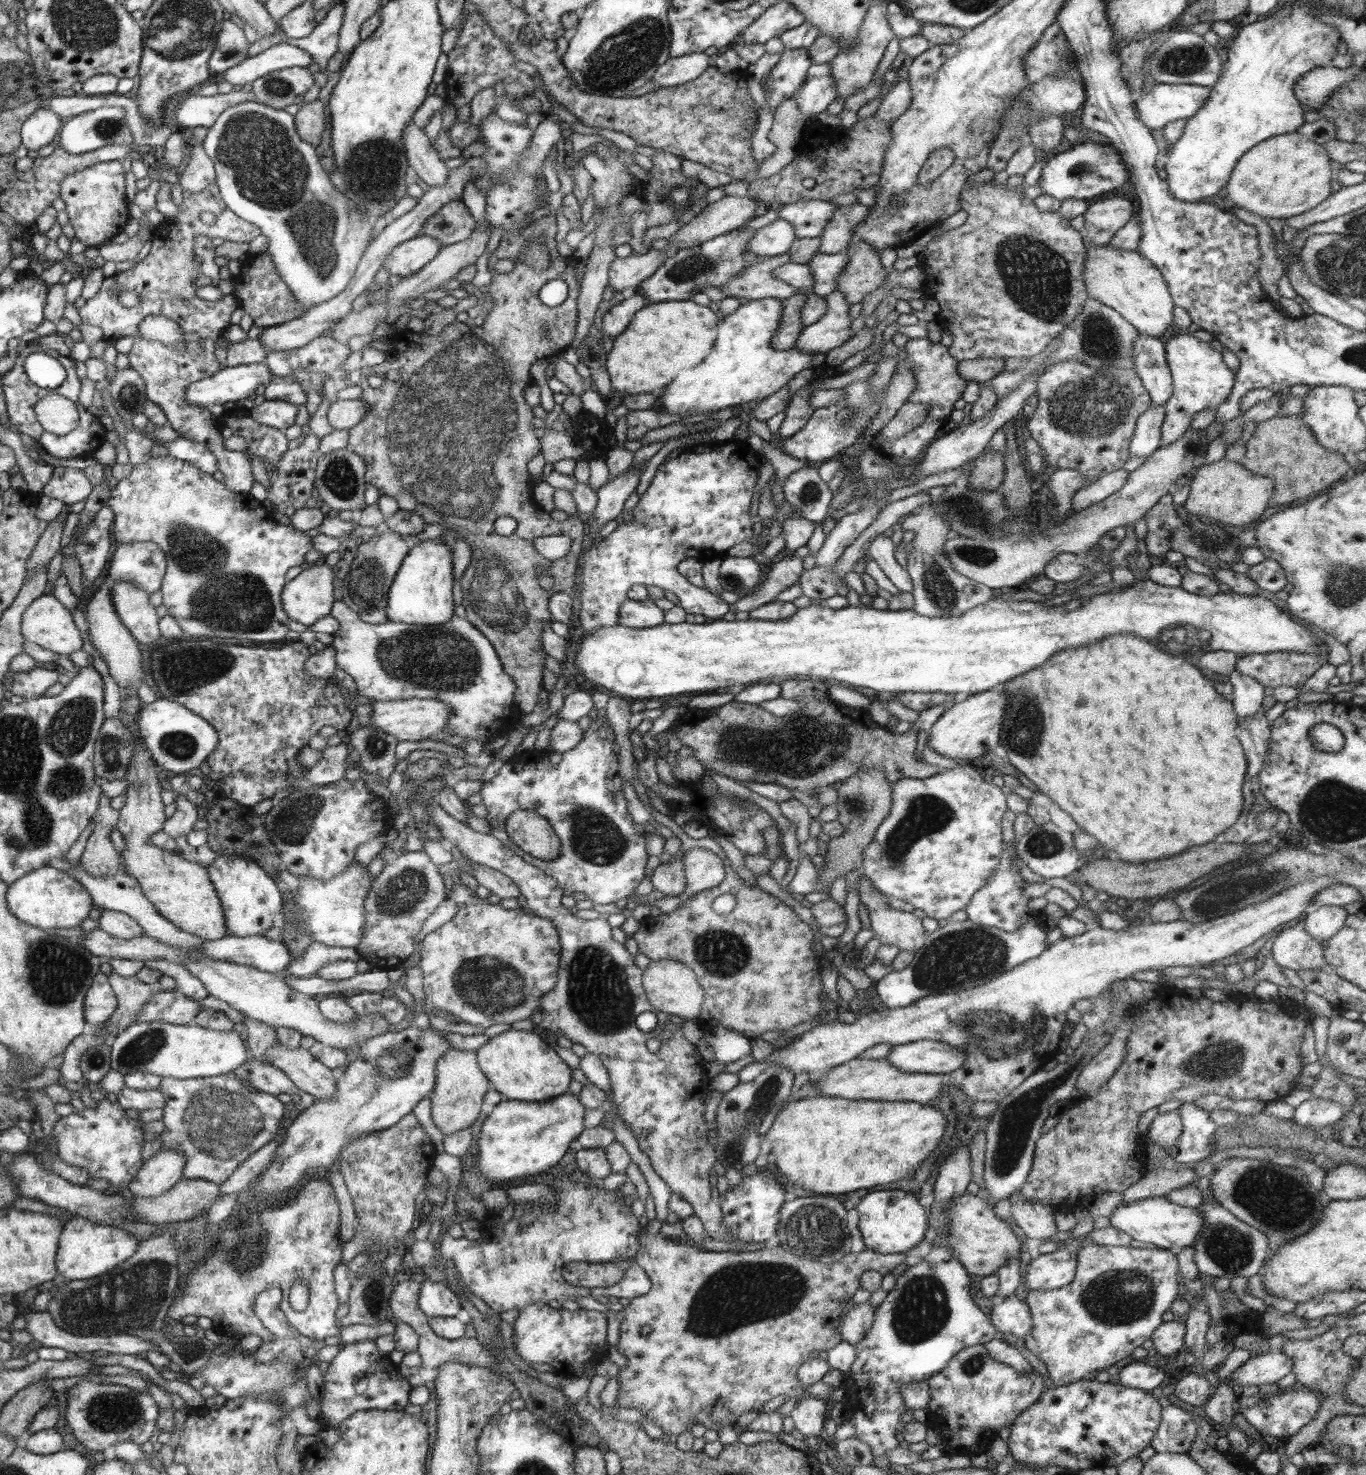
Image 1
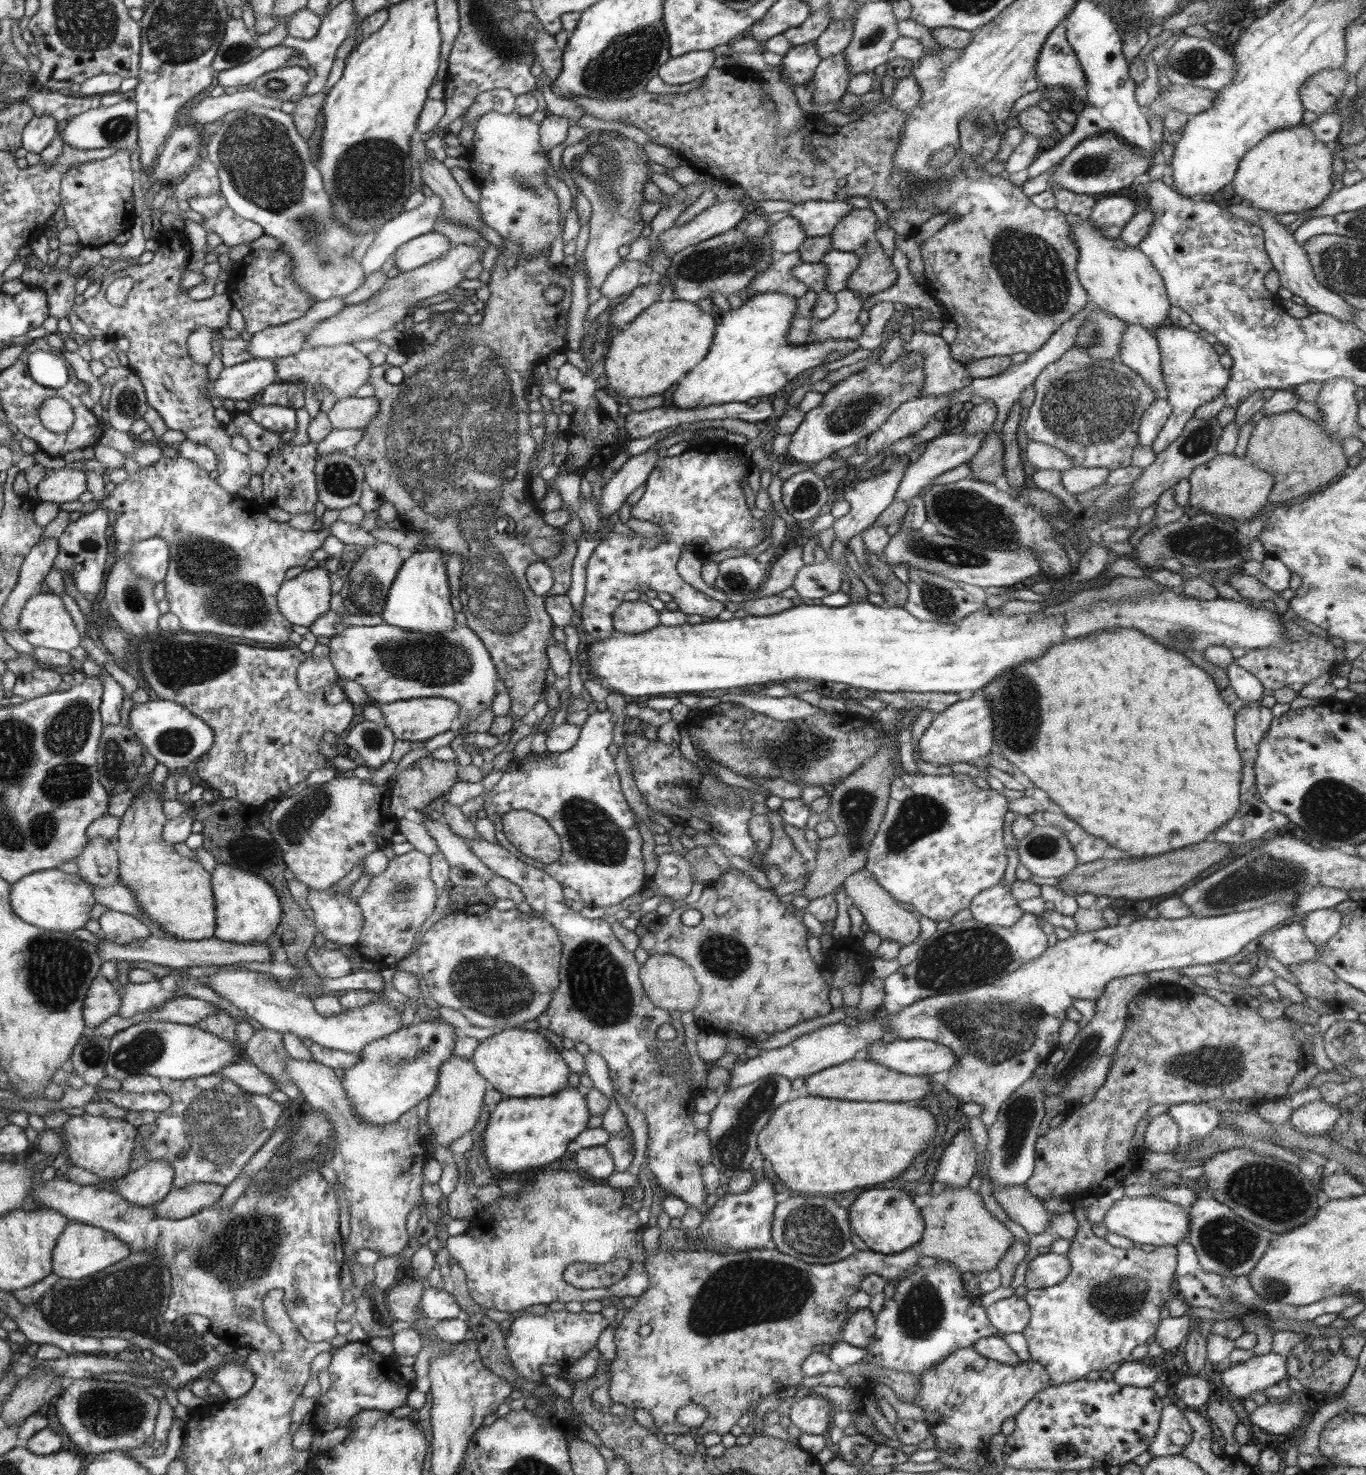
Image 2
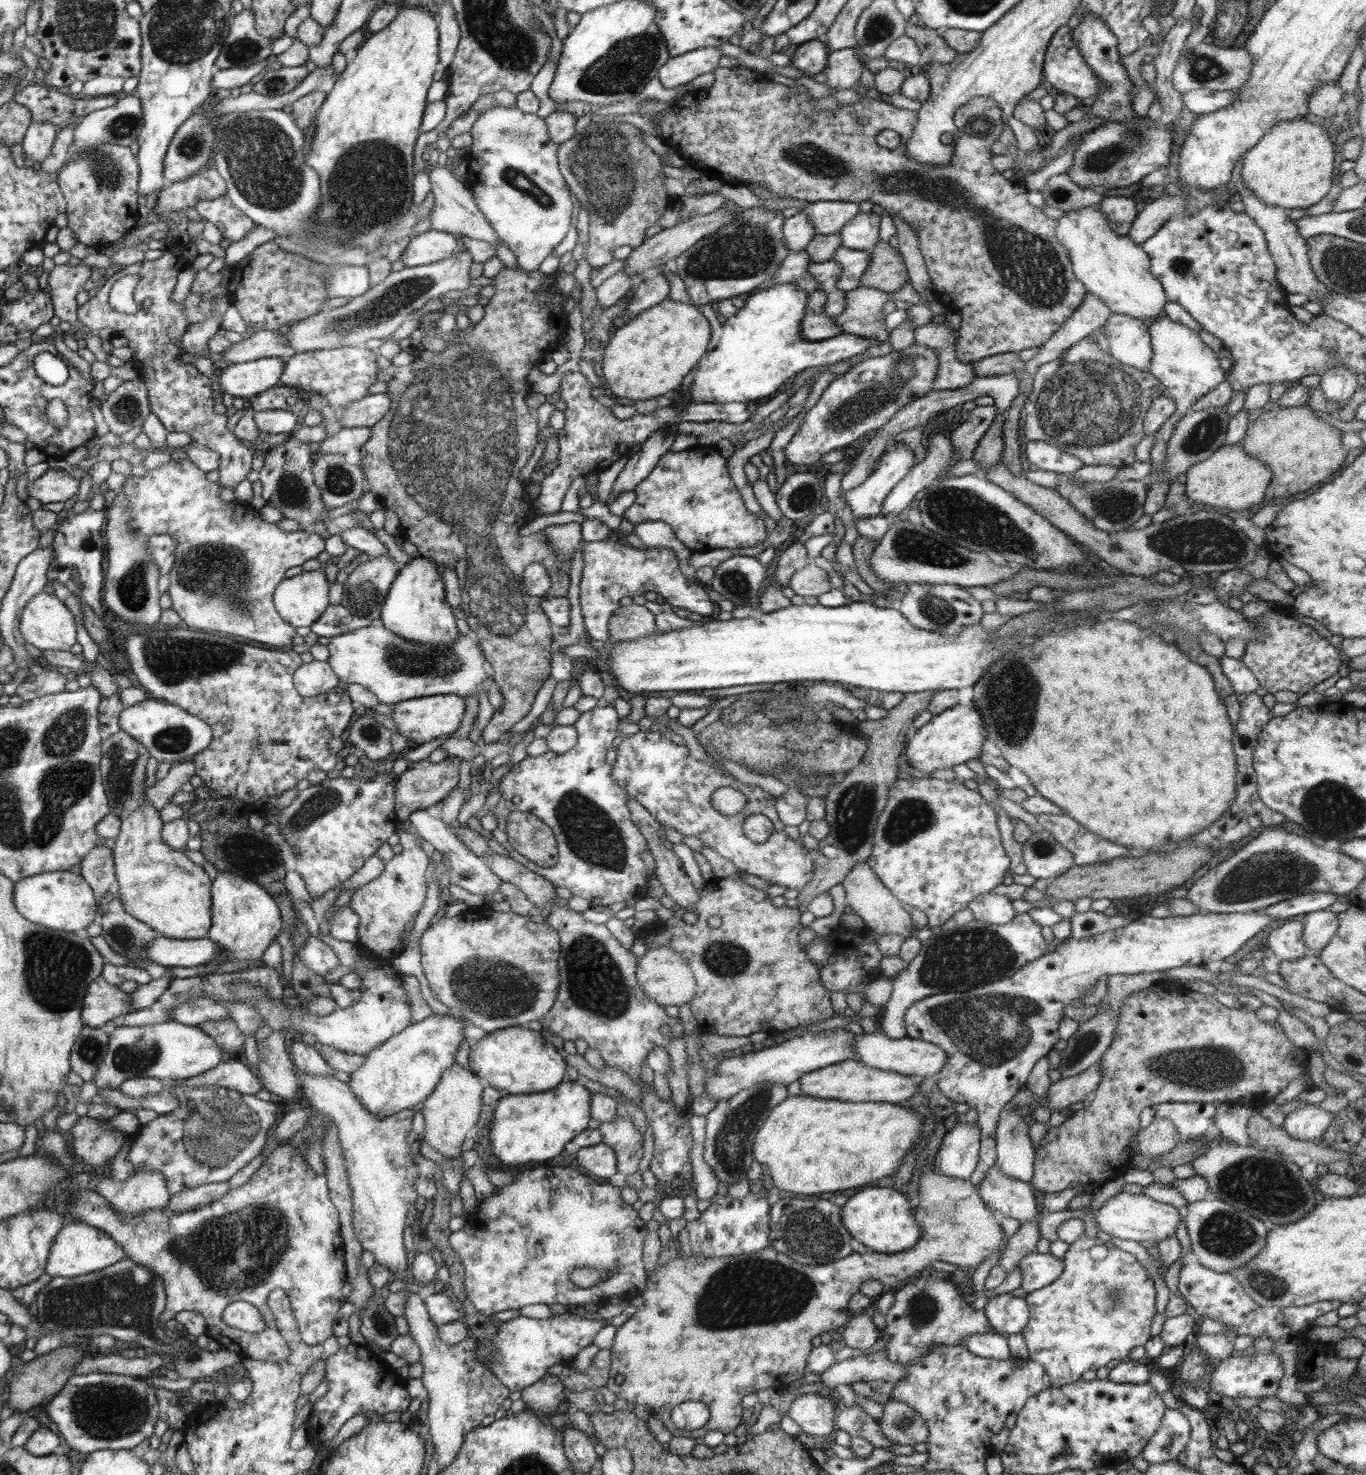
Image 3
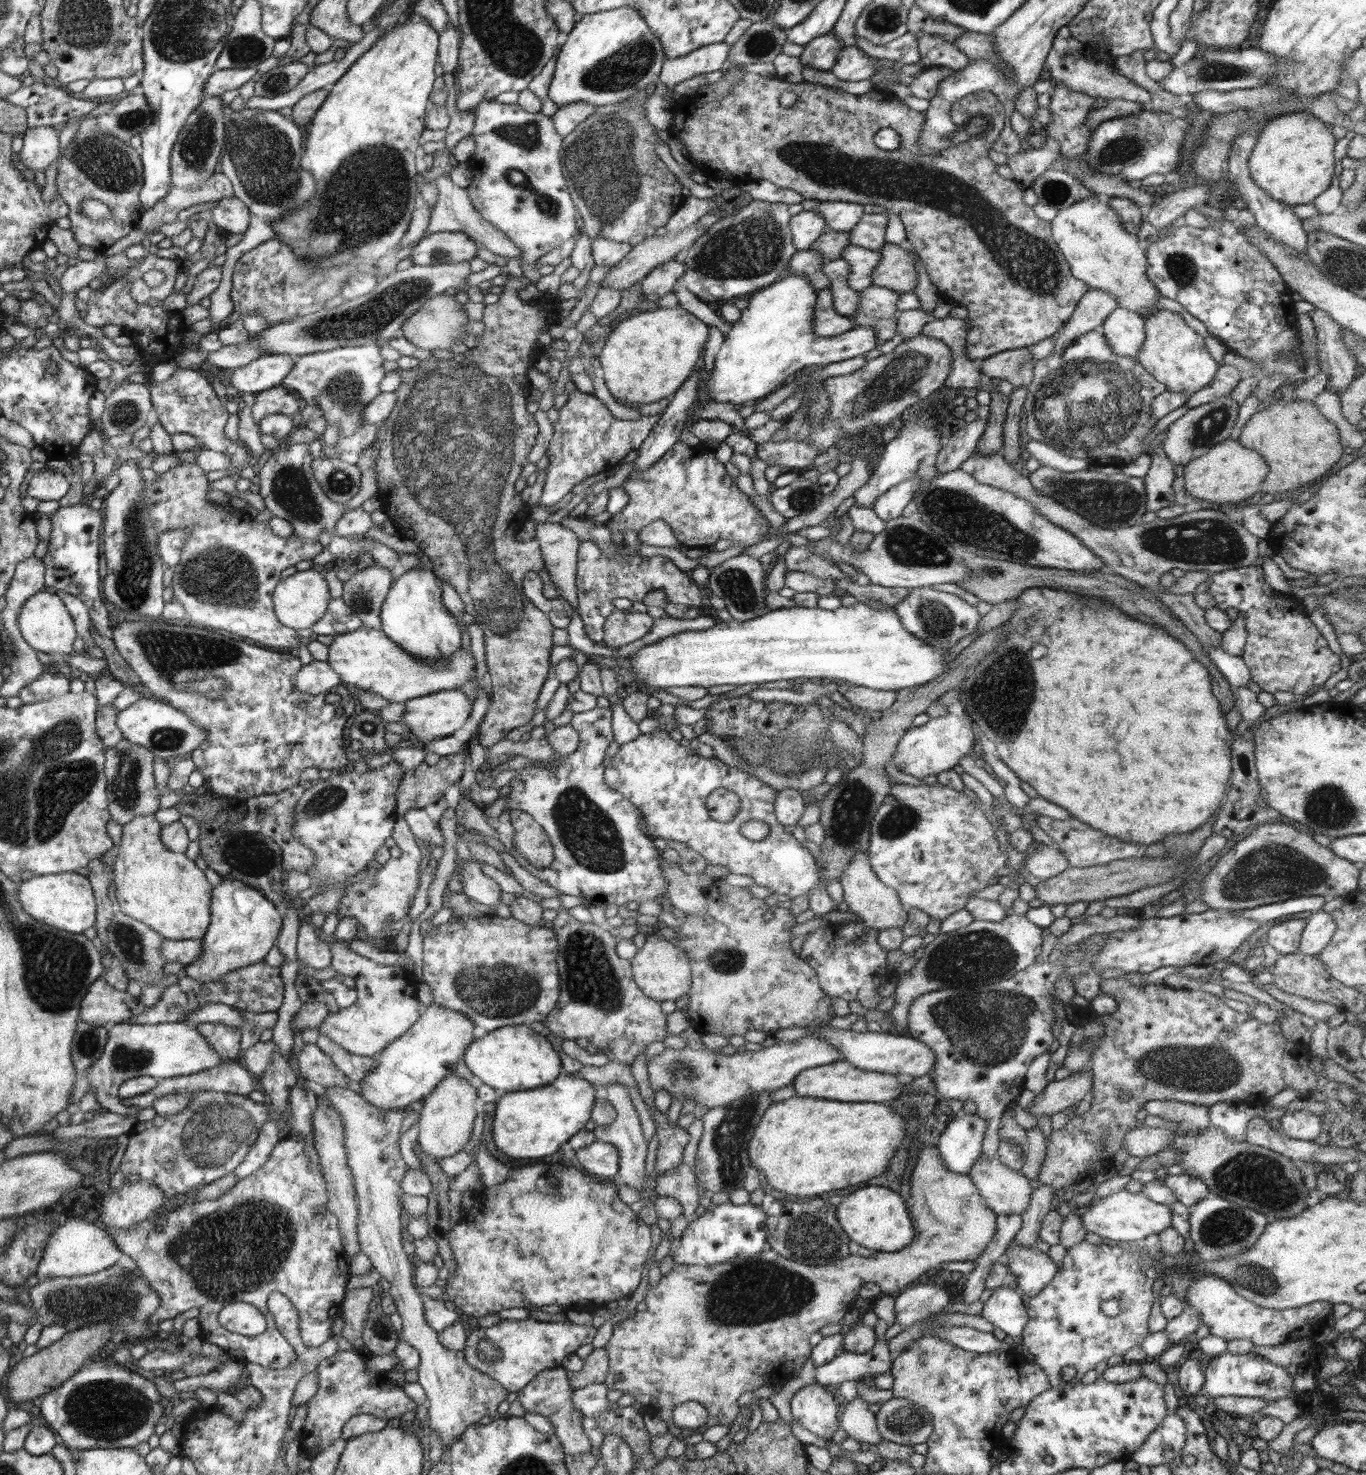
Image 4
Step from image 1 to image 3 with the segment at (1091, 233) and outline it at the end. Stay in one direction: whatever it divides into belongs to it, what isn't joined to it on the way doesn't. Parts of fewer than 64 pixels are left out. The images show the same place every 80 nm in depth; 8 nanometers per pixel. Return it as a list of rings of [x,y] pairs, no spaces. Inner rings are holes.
[[[1122,195],[1103,197],[1099,207],[1107,214],[1112,228],[1123,235],[1131,231],[1132,223],[1139,213],[1136,201]]]

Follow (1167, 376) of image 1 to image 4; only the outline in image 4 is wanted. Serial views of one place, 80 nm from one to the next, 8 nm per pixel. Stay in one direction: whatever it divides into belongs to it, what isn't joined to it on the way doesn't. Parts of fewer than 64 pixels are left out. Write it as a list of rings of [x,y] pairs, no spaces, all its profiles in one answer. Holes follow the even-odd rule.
[[[1119,306],[1102,323],[1102,334],[1120,356],[1134,357],[1145,339],[1145,317]]]

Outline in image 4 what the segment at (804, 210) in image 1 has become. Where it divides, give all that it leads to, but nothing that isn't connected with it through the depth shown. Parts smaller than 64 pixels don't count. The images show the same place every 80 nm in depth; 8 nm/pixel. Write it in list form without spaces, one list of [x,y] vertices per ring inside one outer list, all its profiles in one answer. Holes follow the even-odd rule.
[[[820,201],[814,211],[819,212],[826,219],[825,232],[849,232],[864,216],[864,205],[853,202]]]

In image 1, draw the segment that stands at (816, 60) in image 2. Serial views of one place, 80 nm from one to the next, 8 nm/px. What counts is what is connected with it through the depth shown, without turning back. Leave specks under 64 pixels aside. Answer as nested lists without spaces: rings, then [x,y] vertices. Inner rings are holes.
[[[806,48],[785,50],[781,54],[780,61],[762,80],[762,87],[768,97],[769,106],[776,108],[780,101],[794,97],[804,84],[810,67],[812,67],[812,60]]]

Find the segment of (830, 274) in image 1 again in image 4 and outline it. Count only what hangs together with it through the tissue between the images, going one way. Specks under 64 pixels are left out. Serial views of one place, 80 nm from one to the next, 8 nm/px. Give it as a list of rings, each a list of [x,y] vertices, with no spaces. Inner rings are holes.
[[[851,244],[843,250],[841,258],[848,261],[850,266],[848,284],[854,290],[864,290],[873,285],[872,273],[874,268],[879,266],[881,259],[879,251]]]

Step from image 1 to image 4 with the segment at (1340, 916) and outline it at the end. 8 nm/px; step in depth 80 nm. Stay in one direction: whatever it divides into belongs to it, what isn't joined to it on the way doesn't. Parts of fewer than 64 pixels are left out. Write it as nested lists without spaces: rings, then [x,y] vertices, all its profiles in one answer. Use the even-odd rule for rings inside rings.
[[[1323,910],[1312,913],[1305,920],[1298,953],[1317,957],[1326,949],[1337,926],[1331,913]]]

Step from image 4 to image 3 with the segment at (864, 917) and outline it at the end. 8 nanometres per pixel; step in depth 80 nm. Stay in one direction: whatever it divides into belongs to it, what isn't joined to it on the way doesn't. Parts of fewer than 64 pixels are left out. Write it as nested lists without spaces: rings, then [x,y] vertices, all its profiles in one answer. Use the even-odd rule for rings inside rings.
[[[868,863],[855,864],[841,883],[846,893],[846,904],[850,904],[850,908],[862,918],[868,930],[880,935],[899,934],[905,939],[914,935],[911,934],[911,914],[894,893],[882,884]]]

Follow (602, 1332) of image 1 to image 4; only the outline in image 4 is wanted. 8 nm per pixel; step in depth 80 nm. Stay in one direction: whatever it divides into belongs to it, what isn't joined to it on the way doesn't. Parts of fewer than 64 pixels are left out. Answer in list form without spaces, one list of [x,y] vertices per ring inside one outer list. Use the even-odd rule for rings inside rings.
[[[502,1319],[500,1323],[488,1328],[476,1329],[465,1340],[463,1353],[467,1363],[479,1370],[482,1374],[487,1374],[490,1378],[496,1379],[496,1382],[503,1383],[508,1392],[518,1392],[522,1390],[538,1373],[543,1370],[553,1369],[562,1366],[562,1360],[568,1354],[575,1353],[578,1348],[585,1343],[591,1343],[596,1328],[593,1326],[584,1327],[565,1319],[563,1322],[538,1321],[536,1319],[526,1319],[524,1321],[515,1321],[511,1319]],[[480,1340],[489,1340],[497,1348],[500,1360],[492,1364],[482,1362],[477,1355],[477,1346]]]

